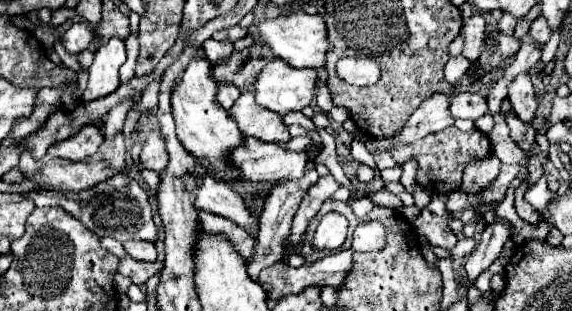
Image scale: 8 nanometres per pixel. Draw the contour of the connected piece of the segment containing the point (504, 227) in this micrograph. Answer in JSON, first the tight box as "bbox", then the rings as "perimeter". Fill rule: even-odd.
{"bbox":[464,216,510,280],"perimeter":[[[494,216],[494,224],[488,224],[482,232],[482,240],[476,250],[470,254],[464,270],[468,280],[476,280],[480,272],[484,272],[500,254],[504,242],[510,238],[510,222],[502,216]]]}

